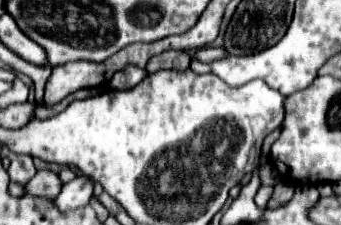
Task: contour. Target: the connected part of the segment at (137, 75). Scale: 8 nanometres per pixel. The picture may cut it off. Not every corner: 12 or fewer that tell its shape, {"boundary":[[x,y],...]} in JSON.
{"boundary":[[128,65],[118,71],[110,87],[132,89],[144,77],[146,69]]}

